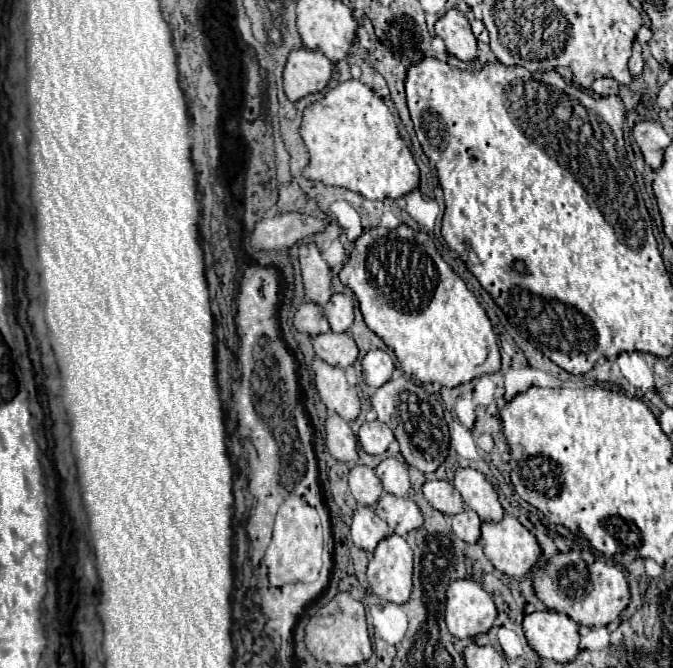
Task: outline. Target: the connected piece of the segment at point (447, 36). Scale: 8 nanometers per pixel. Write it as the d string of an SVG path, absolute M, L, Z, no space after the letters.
M449 9L435 23L435 35L441 37L447 51L461 61L471 61L477 57L477 39L471 33L471 25L461 11Z

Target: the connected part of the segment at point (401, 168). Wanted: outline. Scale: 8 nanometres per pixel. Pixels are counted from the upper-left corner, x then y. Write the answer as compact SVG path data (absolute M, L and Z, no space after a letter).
M357 79L339 83L335 89L329 89L323 99L311 103L303 111L301 121L301 139L309 151L309 163L303 169L303 177L309 181L321 181L325 185L345 187L361 193L365 199L395 199L403 197L419 185L419 167L411 157L405 141L397 131L397 123L389 113L381 97L377 97L371 87L363 85Z

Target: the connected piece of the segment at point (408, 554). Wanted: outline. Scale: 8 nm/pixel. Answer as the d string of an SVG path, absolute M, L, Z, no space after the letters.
M393 533L375 547L373 559L367 563L367 581L375 595L391 603L405 603L411 595L411 575L413 575L413 551L405 537Z

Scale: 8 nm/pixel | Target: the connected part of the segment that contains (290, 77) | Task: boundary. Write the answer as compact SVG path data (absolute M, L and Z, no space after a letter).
M295 47L287 55L287 63L283 69L283 91L291 101L305 97L307 93L317 93L327 87L333 75L333 63L321 51L309 51L305 47Z

